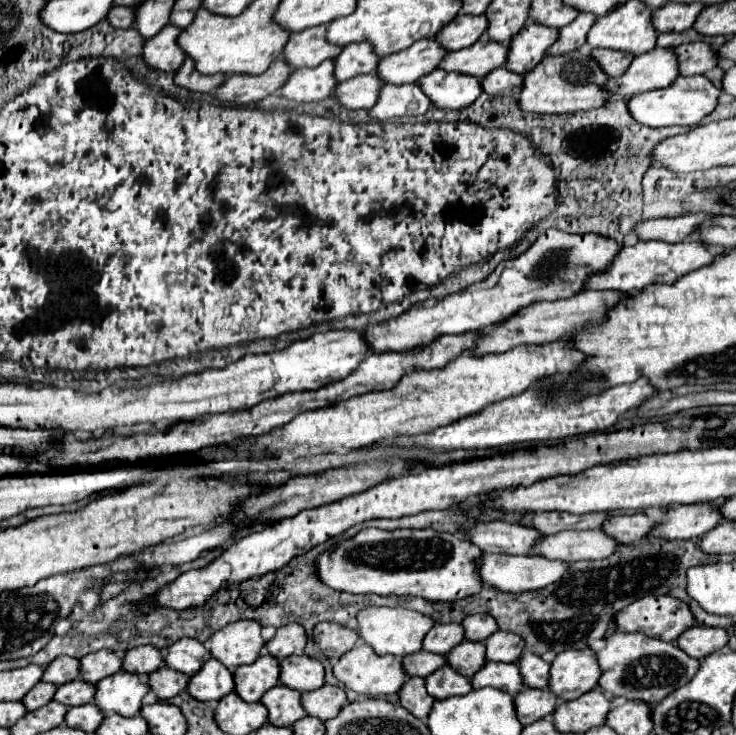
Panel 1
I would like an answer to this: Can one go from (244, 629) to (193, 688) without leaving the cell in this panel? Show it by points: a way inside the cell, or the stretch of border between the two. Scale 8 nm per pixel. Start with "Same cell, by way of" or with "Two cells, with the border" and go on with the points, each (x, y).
Two cells, with the border (212, 657), (219, 660), (221, 664), (224, 664), (232, 673), (234, 673)

